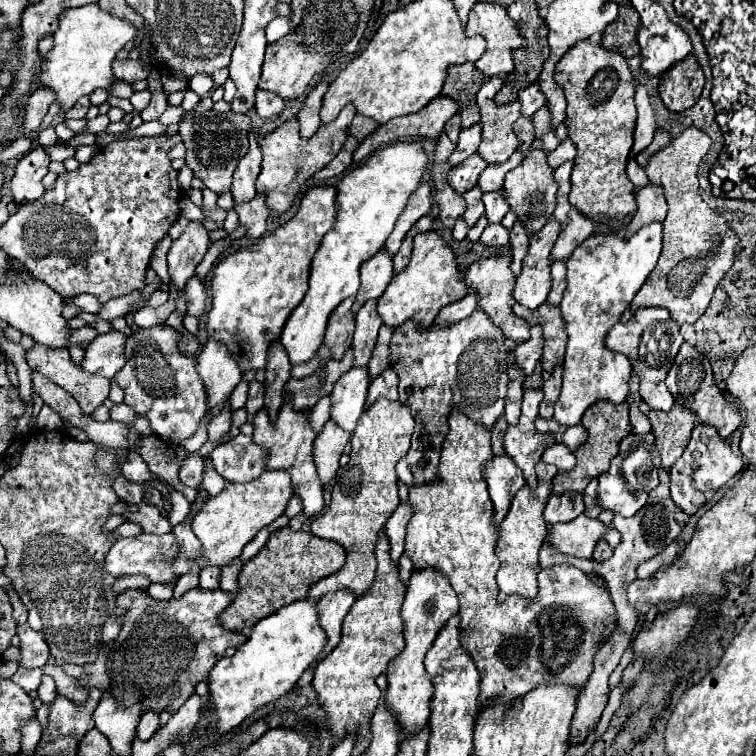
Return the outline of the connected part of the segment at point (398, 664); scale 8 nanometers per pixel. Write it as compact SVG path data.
M417 570L413 572L409 584L407 584L407 596L401 608L401 618L403 618L403 638L405 638L405 648L403 652L399 652L399 656L395 656L389 662L387 668L387 694L383 698L383 704L387 710L393 712L401 732L409 738L415 736L417 732L421 732L427 726L429 720L429 700L433 696L433 684L425 672L423 666L423 658L427 654L427 650L431 648L433 640L437 638L439 630L449 622L451 616L455 616L459 610L459 600L457 594L453 592L449 580L431 570Z

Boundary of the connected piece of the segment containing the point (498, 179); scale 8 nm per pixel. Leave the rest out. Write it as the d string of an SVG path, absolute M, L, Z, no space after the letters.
M517 150L511 154L511 158L503 164L489 164L481 176L479 176L479 188L483 192L493 192L493 190L501 190L503 188L503 178L509 170L513 170L515 166L519 166L523 162L523 154Z

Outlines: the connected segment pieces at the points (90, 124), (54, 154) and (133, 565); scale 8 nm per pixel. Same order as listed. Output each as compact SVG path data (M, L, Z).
M99 114L97 118L87 120L87 126L85 126L83 132L89 132L89 134L101 134L101 132L105 132L107 126L109 126L109 118L103 116L103 114Z
M69 144L51 146L51 148L45 148L45 150L49 152L51 160L59 160L59 162L63 162L63 160L67 160L67 158L73 158L73 152L75 152L75 148L69 146Z
M169 532L169 534L161 534L161 536L155 536L155 534L139 534L135 538L119 538L111 550L107 552L105 556L105 570L111 574L111 576L125 576L125 574L145 574L149 576L153 582L171 582L175 580L177 576L173 574L173 558L179 554L179 548L177 548L177 540L175 536Z

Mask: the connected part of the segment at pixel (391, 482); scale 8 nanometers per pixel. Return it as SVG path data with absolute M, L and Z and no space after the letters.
M379 398L359 418L357 428L351 438L351 448L353 448L351 460L335 476L331 504L327 512L317 516L309 526L309 530L315 536L341 544L347 550L347 560L339 572L319 580L317 584L309 588L307 592L309 602L317 602L323 594L337 592L343 588L359 598L371 588L373 578L375 578L375 570L371 570L375 568L373 550L375 550L379 532L385 528L387 518L399 506L395 464L409 450L413 426L415 426L415 420L405 404L389 402L383 398Z

